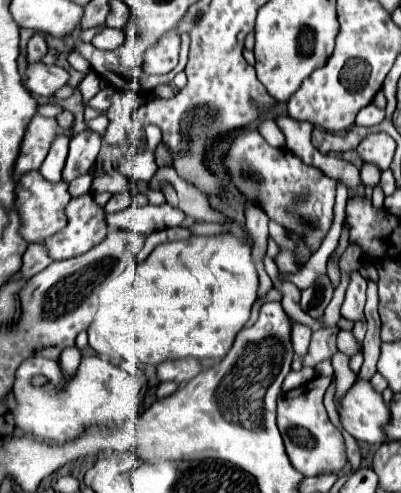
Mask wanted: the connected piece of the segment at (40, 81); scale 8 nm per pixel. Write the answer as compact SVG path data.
M26 63L26 71L24 71L24 87L34 93L34 95L42 95L42 97L52 97L56 89L60 89L62 85L66 85L68 81L68 73L58 67L58 65L44 65L44 63Z

